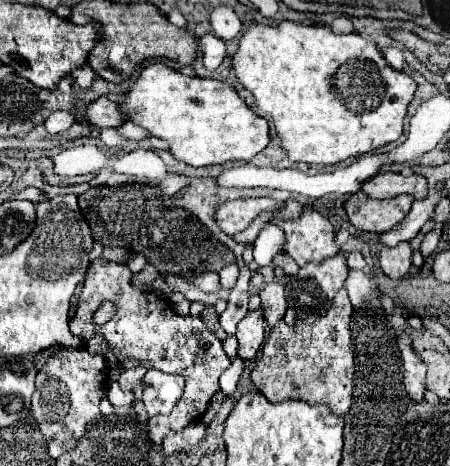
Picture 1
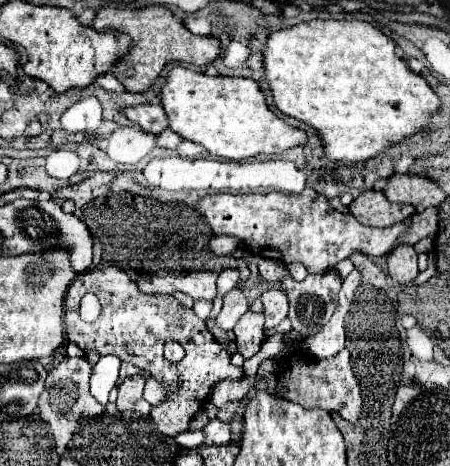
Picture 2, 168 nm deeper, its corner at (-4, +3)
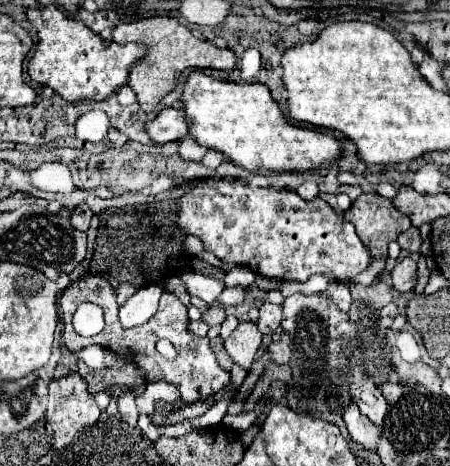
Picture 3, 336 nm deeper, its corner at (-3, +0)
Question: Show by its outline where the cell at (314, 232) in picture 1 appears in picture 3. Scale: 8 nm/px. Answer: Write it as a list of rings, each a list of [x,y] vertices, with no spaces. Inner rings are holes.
[[[199,179],[199,183],[195,183],[195,187],[177,203],[177,223],[185,233],[199,237],[205,243],[205,249],[221,261],[245,265],[265,277],[281,281],[307,281],[313,273],[325,273],[331,281],[351,281],[369,265],[371,253],[359,239],[353,223],[341,219],[321,197],[303,201],[295,191],[249,187],[241,179]]]

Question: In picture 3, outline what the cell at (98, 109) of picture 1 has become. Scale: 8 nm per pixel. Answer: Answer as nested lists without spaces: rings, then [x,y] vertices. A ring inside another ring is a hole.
[[[173,107],[163,109],[155,119],[145,123],[145,131],[155,143],[167,143],[167,141],[183,139],[187,135],[183,111],[173,109]]]

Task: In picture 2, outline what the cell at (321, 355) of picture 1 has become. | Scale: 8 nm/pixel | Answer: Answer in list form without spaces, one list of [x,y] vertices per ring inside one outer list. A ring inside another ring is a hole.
[[[346,348],[332,358],[324,358],[318,362],[310,356],[306,356],[304,360],[302,354],[290,356],[282,362],[282,374],[278,378],[286,388],[284,398],[290,402],[298,402],[304,408],[322,408],[328,412],[336,410],[350,424],[356,424],[362,414],[362,394],[350,366],[350,352]]]

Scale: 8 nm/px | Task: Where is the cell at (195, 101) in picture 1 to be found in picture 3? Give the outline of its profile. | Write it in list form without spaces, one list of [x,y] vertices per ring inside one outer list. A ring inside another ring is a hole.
[[[193,71],[185,79],[183,111],[189,135],[203,147],[221,151],[227,159],[247,171],[309,171],[323,163],[331,165],[341,151],[337,139],[311,129],[289,125],[261,83],[227,83]]]

